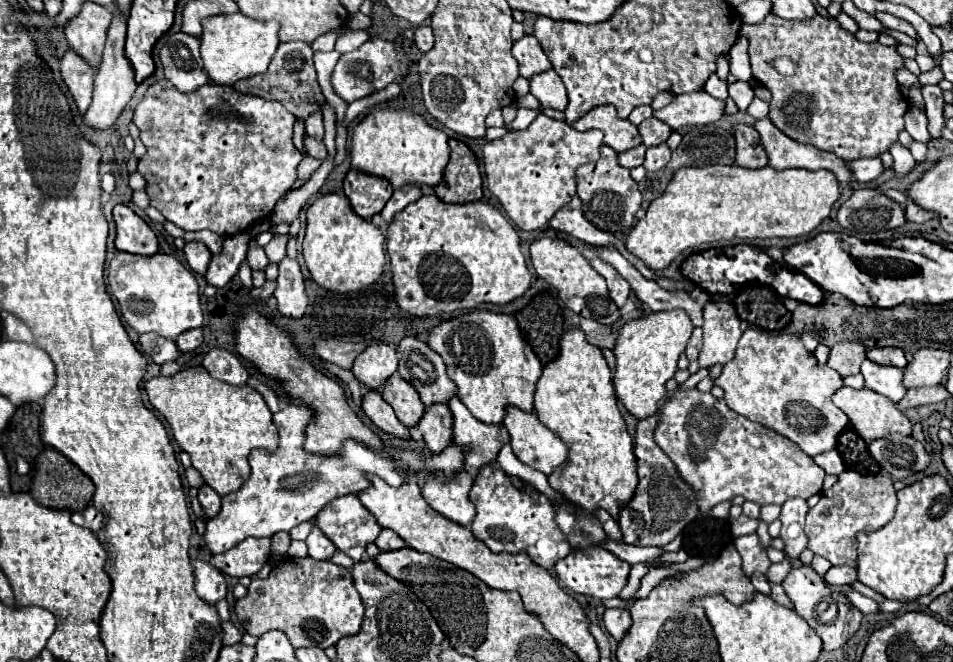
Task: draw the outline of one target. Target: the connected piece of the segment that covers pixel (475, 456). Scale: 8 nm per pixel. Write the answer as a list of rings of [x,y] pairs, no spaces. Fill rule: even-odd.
[[[458,397],[448,401],[448,407],[454,415],[454,441],[458,445],[470,445],[472,457],[466,457],[466,467],[478,471],[482,465],[496,459],[500,447],[508,443],[508,433],[502,425],[480,423]]]

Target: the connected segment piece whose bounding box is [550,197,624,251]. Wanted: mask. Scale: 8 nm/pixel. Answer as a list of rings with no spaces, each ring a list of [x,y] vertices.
[[[574,197],[568,205],[564,205],[552,219],[550,225],[556,231],[564,231],[588,245],[614,245],[618,251],[624,249],[624,241],[616,239],[610,233],[600,231],[598,227],[594,227],[582,213],[582,201],[578,197]]]

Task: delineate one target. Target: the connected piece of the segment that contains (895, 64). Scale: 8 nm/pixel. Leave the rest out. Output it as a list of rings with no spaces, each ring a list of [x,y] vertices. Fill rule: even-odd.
[[[770,13],[758,25],[742,23],[740,35],[750,43],[752,77],[772,93],[768,117],[790,139],[810,143],[822,151],[830,151],[844,161],[878,157],[880,153],[888,151],[890,145],[898,139],[898,131],[904,129],[904,113],[908,109],[908,101],[898,91],[898,83],[894,79],[894,71],[904,67],[902,57],[894,47],[884,47],[880,43],[862,43],[852,33],[842,29],[836,19],[824,17],[820,13],[802,21],[784,21],[776,19],[776,15]],[[778,57],[788,57],[796,63],[796,73],[792,77],[780,75],[776,71],[772,63]]]

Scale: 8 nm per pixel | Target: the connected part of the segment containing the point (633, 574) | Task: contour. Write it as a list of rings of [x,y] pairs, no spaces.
[[[638,563],[636,565],[631,566],[628,583],[621,591],[619,598],[625,600],[632,598],[639,589],[641,579],[645,574],[647,574],[650,570],[654,568],[667,567],[669,565],[671,564],[649,566],[644,563]]]

